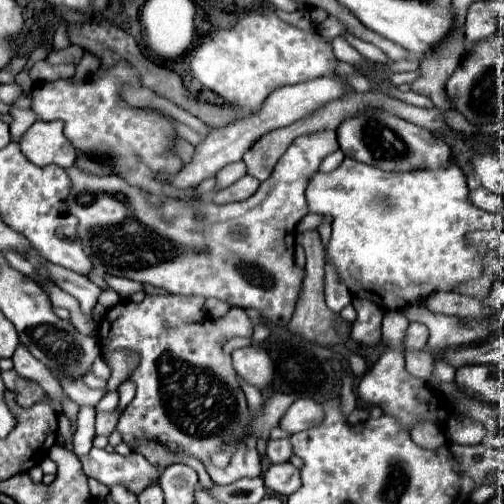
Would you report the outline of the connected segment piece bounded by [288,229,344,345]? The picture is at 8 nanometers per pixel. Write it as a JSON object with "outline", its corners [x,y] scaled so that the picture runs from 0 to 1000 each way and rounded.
{"outline":[[[603,458],[587,466],[591,486],[603,490],[607,502],[607,558],[599,565],[599,585],[595,585],[595,601],[591,613],[571,645],[571,657],[583,665],[595,665],[607,677],[627,677],[635,685],[675,685],[683,681],[683,669],[671,665],[671,641],[679,637],[679,629],[671,629],[667,621],[659,621],[643,597],[643,526],[647,526],[647,498],[643,486],[635,478],[635,462],[623,458]]]}

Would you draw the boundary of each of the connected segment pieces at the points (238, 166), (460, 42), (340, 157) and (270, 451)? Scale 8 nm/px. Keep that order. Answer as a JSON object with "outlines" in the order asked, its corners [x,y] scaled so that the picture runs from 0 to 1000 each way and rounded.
{"outlines":[[[[480,319],[472,323],[456,323],[448,327],[444,335],[437,335],[429,343],[429,359],[433,359],[433,375],[444,375],[444,371],[456,371],[460,363],[468,363],[472,355],[480,355],[488,347],[488,327]]],[[[901,62],[869,101],[833,121],[833,153],[817,165],[817,181],[857,196],[873,220],[897,216],[885,192],[885,161],[913,129],[921,105],[921,62]]],[[[667,300],[667,304],[655,304],[643,319],[639,319],[639,327],[635,327],[635,339],[639,343],[655,343],[655,335],[667,335],[675,323],[683,319],[683,304],[679,300]]],[[[552,871],[552,875],[532,875],[528,903],[540,919],[563,919],[579,907],[579,887],[571,871]]]]}

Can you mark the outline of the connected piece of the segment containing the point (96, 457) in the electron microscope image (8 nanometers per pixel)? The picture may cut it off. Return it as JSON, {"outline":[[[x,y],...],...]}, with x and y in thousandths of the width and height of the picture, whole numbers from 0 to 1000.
{"outline":[[[183,887],[175,903],[159,907],[159,915],[175,946],[194,950],[214,966],[250,962],[250,970],[258,970],[266,982],[298,966],[302,958],[313,958],[317,946],[317,935],[274,899],[242,907],[226,895]]]}

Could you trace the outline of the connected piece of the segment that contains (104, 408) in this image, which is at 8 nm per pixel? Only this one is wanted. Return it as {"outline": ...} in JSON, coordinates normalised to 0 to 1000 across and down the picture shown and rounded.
{"outline":[[[232,776],[210,782],[200,796],[194,800],[190,808],[190,815],[194,817],[216,817],[226,813],[236,798],[236,786]]]}

